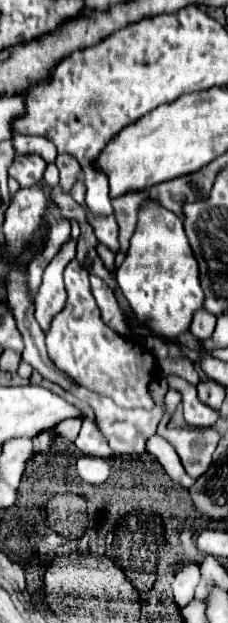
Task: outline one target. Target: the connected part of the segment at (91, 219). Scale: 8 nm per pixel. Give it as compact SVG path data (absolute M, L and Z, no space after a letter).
M87 212L87 220L93 227L98 239L105 241L105 245L113 252L119 251L118 225L116 218L111 214L108 217L95 216L92 212Z

